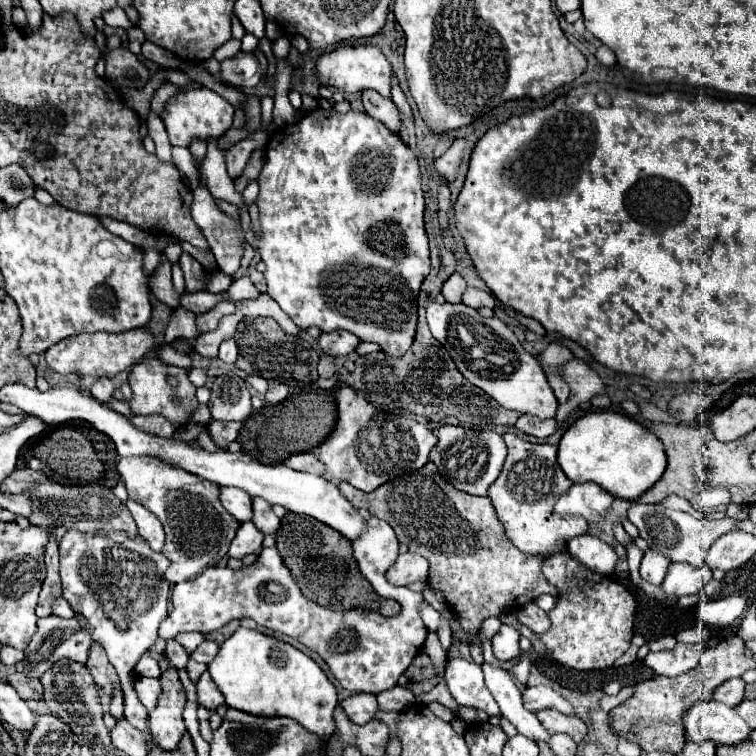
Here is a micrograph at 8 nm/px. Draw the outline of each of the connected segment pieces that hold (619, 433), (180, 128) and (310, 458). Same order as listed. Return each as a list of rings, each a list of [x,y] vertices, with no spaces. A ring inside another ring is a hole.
[[[590,411],[562,435],[558,463],[574,483],[594,481],[614,497],[636,501],[666,471],[666,453],[660,439],[638,421],[614,411]]]
[[[204,86],[172,95],[162,111],[162,121],[168,133],[170,145],[178,145],[178,147],[190,147],[192,139],[208,141],[208,139],[222,137],[230,129],[232,117],[234,117],[234,107],[218,93]]]
[[[298,453],[292,455],[284,461],[286,467],[290,469],[298,469],[298,471],[306,471],[306,473],[316,473],[322,475],[322,463],[318,463],[318,459],[312,453]]]

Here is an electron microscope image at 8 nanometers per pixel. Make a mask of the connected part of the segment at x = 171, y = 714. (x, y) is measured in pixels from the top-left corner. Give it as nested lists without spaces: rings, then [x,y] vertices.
[[[171,667],[161,674],[162,694],[156,709],[150,713],[150,733],[154,741],[164,749],[174,749],[186,731],[182,709],[186,703],[186,693],[180,682],[177,669]]]

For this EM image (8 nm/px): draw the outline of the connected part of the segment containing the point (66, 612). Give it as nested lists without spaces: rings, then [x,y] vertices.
[[[58,597],[58,599],[54,601],[54,615],[58,615],[58,617],[64,617],[64,619],[70,619],[70,617],[74,617],[74,613],[70,611],[70,605],[66,603],[66,599],[64,599],[64,597]]]

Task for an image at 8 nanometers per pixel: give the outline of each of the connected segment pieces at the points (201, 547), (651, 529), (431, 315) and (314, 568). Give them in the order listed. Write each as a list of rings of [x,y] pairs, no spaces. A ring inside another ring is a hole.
[[[122,457],[118,473],[126,483],[128,497],[150,509],[164,525],[166,543],[162,553],[172,563],[166,571],[168,583],[176,585],[194,579],[206,567],[214,567],[226,557],[240,523],[222,507],[218,485],[150,457]]]
[[[632,503],[628,509],[628,519],[638,527],[640,537],[646,539],[648,547],[658,551],[660,555],[668,557],[670,561],[684,561],[694,567],[700,567],[704,563],[706,551],[718,539],[722,533],[736,529],[736,521],[732,519],[718,519],[718,521],[706,521],[706,519],[696,519],[684,511],[672,511],[662,505],[642,505],[642,503]]]
[[[430,303],[426,307],[428,325],[432,331],[432,337],[438,339],[454,359],[458,371],[476,387],[480,387],[484,393],[488,393],[492,399],[496,399],[504,409],[514,409],[520,413],[536,415],[538,419],[550,419],[556,415],[558,401],[548,385],[546,373],[540,367],[540,363],[524,351],[516,335],[508,325],[504,325],[500,319],[492,317],[480,317],[476,309],[470,309],[464,303],[452,305],[452,303]],[[470,349],[484,349],[482,359],[470,359]]]
[[[286,513],[282,517],[280,529],[276,531],[276,547],[284,559],[284,565],[294,575],[304,597],[310,601],[332,609],[332,611],[348,611],[352,609],[366,609],[376,611],[380,615],[392,617],[400,613],[400,605],[392,599],[382,599],[374,593],[370,583],[362,577],[354,557],[352,557],[352,543],[336,529],[296,513]]]

